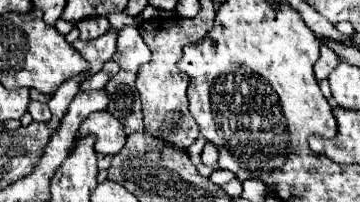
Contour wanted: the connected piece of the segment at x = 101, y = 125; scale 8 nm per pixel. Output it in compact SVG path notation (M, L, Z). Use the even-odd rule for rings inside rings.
M108 110L90 114L86 122L82 122L78 134L80 136L94 134L96 136L94 150L100 154L118 154L126 142L124 124L118 118L114 118Z

